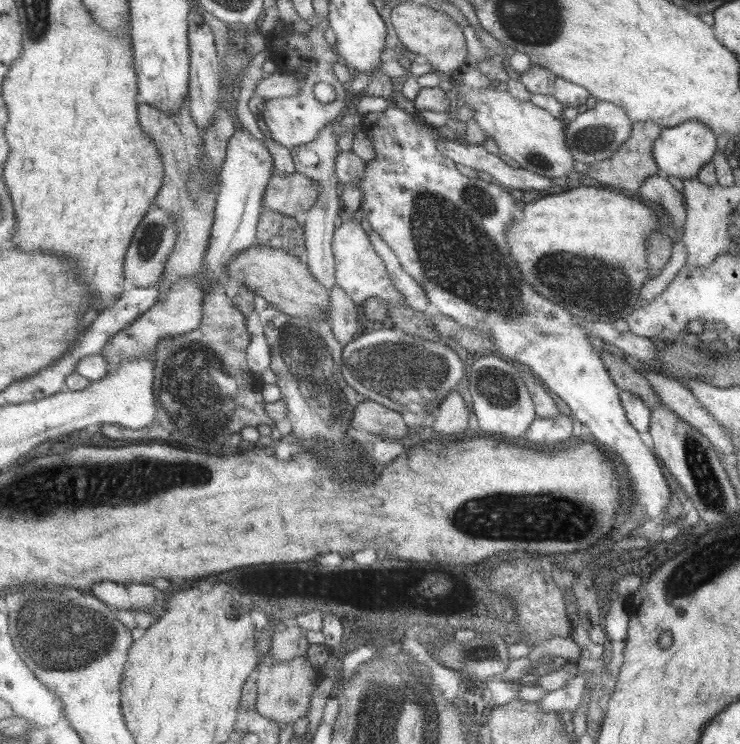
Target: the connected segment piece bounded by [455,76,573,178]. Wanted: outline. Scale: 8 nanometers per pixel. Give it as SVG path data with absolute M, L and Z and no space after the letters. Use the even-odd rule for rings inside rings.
M459 76L455 78L455 85L464 96L465 104L471 106L475 112L474 118L480 128L495 140L500 152L506 152L521 167L546 178L565 176L573 168L573 160L566 134L559 118L542 107L535 106L529 101L522 102L507 91L497 91L494 85L486 88L468 88L461 83Z

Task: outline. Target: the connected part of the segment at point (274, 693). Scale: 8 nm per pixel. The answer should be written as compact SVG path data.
M269 653L258 665L254 678L258 686L259 714L275 720L280 726L294 724L300 718L308 716L312 698L317 690L317 672L311 665L308 656L297 656L293 660L277 660Z

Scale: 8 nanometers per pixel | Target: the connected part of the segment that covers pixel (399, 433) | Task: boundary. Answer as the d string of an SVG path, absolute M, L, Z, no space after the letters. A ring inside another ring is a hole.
M365 399L357 405L350 427L377 434L379 437L403 438L409 432L400 411L393 410L375 399Z

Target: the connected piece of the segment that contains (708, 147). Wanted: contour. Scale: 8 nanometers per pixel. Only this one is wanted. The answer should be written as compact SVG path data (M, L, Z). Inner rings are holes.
M686 120L677 126L663 127L659 136L654 140L652 148L653 161L659 174L681 181L695 178L699 167L705 166L707 162L711 161L711 156L717 148L715 138L716 134L699 121Z

